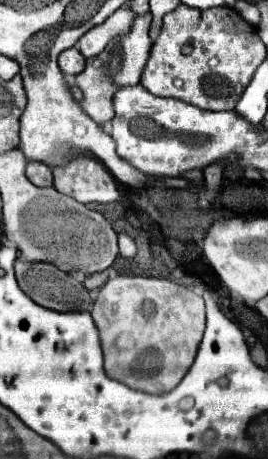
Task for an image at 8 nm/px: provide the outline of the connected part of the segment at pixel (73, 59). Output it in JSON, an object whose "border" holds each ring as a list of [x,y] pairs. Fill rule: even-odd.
{"border":[[[71,47],[71,49],[67,49],[67,51],[63,51],[59,55],[59,67],[61,67],[61,71],[65,75],[77,75],[77,73],[81,73],[85,69],[85,61],[87,59],[75,47]]]}

